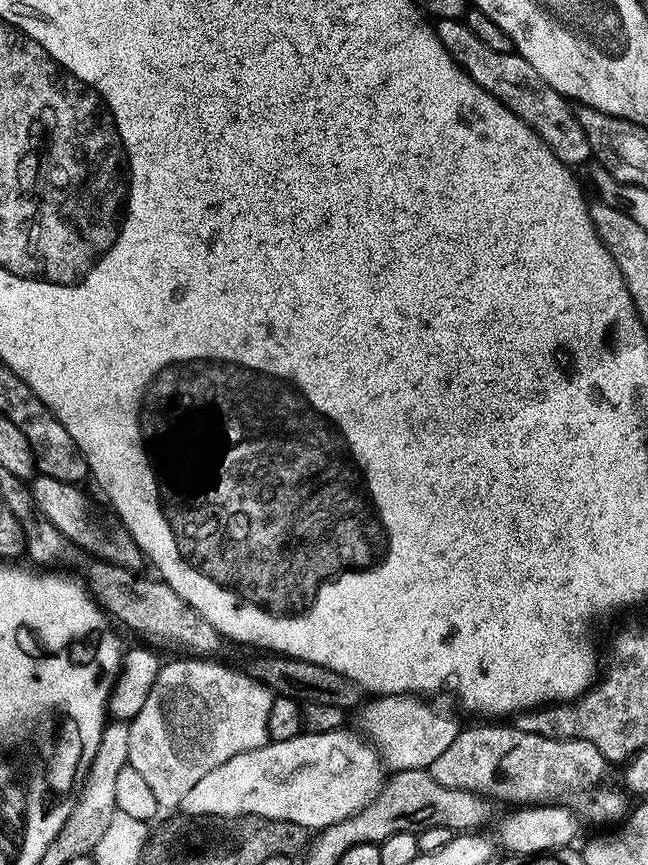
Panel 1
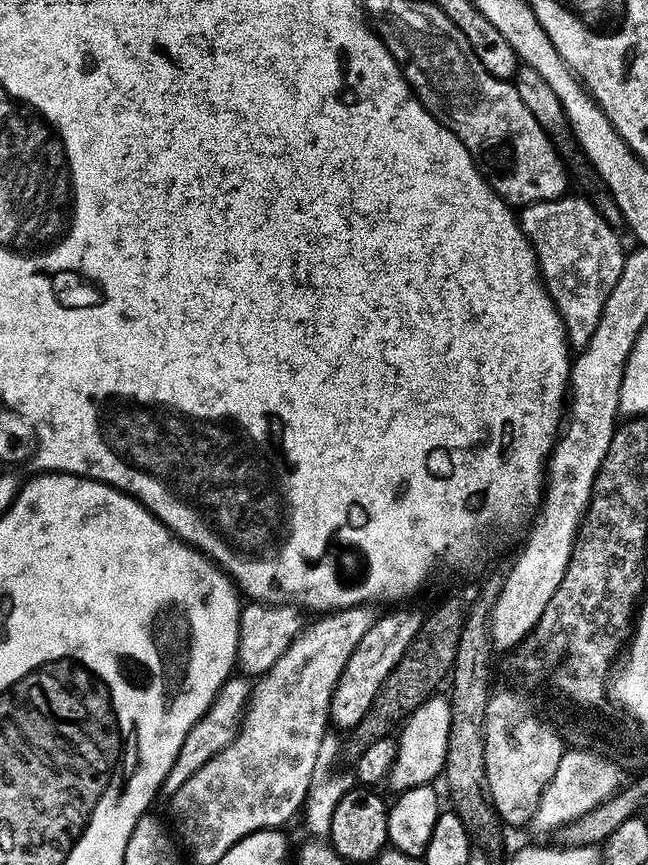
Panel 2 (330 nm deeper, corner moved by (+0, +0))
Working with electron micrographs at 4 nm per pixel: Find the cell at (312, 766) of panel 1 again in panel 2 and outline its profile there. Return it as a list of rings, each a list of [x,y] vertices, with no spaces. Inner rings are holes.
[[[433,694],[424,703],[412,711],[412,715],[403,721],[404,728],[396,740],[396,757],[394,766],[388,771],[387,783],[396,787],[397,793],[402,793],[408,788],[420,787],[423,784],[431,785],[436,776],[444,771],[446,762],[446,746],[450,738],[451,703],[444,700],[440,694]]]

